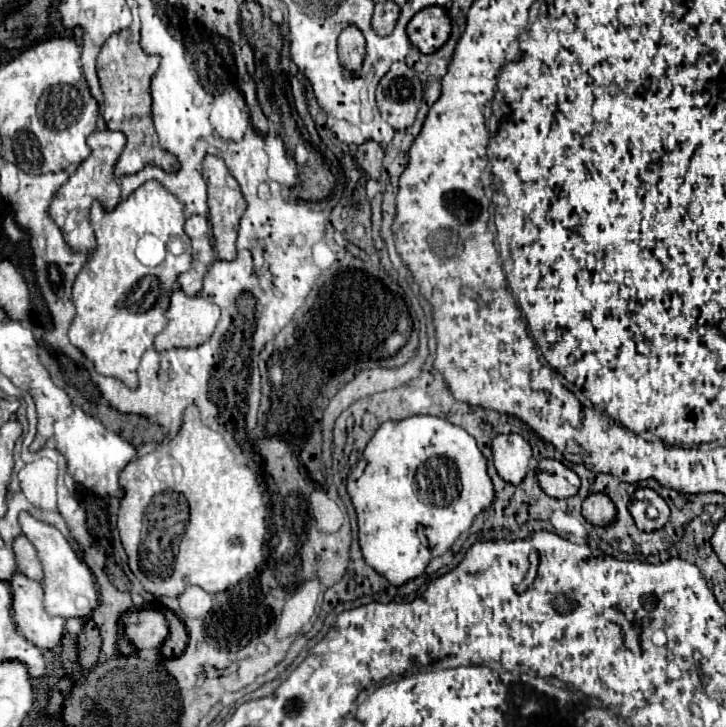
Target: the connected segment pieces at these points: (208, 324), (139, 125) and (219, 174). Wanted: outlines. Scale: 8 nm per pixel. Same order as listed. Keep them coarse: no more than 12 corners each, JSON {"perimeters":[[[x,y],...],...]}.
{"perimeters":[[[178,288],[154,348],[196,348],[212,336],[220,308]],[[130,28],[98,56],[104,118],[126,134],[114,176],[178,170],[152,124],[160,56]],[[218,156],[204,158],[220,260],[236,258],[246,200]]]}

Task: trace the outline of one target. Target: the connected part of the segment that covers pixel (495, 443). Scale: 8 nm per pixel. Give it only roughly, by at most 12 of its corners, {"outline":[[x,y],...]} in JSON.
{"outline":[[520,434],[492,440],[498,476],[520,484],[532,450]]}

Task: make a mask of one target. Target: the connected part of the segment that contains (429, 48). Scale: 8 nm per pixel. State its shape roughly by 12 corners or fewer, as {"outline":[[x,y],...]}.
{"outline":[[428,6],[408,22],[408,38],[432,54],[452,30],[442,6]]}

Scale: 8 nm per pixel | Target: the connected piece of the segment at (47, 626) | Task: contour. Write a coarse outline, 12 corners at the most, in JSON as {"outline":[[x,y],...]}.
{"outline":[[18,572],[10,586],[16,628],[56,648],[64,618],[44,610],[42,584]]}

